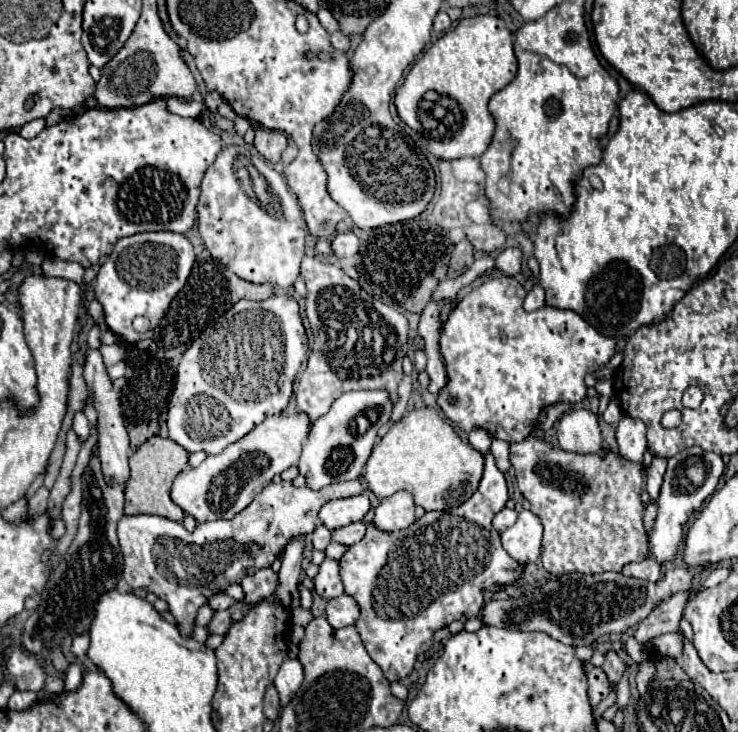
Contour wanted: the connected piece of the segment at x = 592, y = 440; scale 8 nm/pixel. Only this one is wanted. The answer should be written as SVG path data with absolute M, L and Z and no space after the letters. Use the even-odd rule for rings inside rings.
M572 408L556 424L558 446L566 452L576 454L598 454L604 456L606 448L600 436L598 418L590 410Z

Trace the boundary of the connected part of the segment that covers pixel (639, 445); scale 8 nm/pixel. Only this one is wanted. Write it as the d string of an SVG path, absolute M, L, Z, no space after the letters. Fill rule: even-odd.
M622 416L616 428L618 452L630 462L640 462L646 452L646 426L630 416Z

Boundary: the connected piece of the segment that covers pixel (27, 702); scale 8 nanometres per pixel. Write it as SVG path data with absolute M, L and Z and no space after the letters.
M16 690L16 692L10 696L8 708L22 712L22 710L30 708L30 706L34 704L34 700L36 700L36 698L34 698L34 692L20 692L20 690Z

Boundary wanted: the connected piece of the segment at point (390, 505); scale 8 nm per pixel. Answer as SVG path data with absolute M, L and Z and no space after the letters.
M396 492L394 496L380 502L374 510L374 526L384 532L404 530L414 522L414 498L410 492Z

